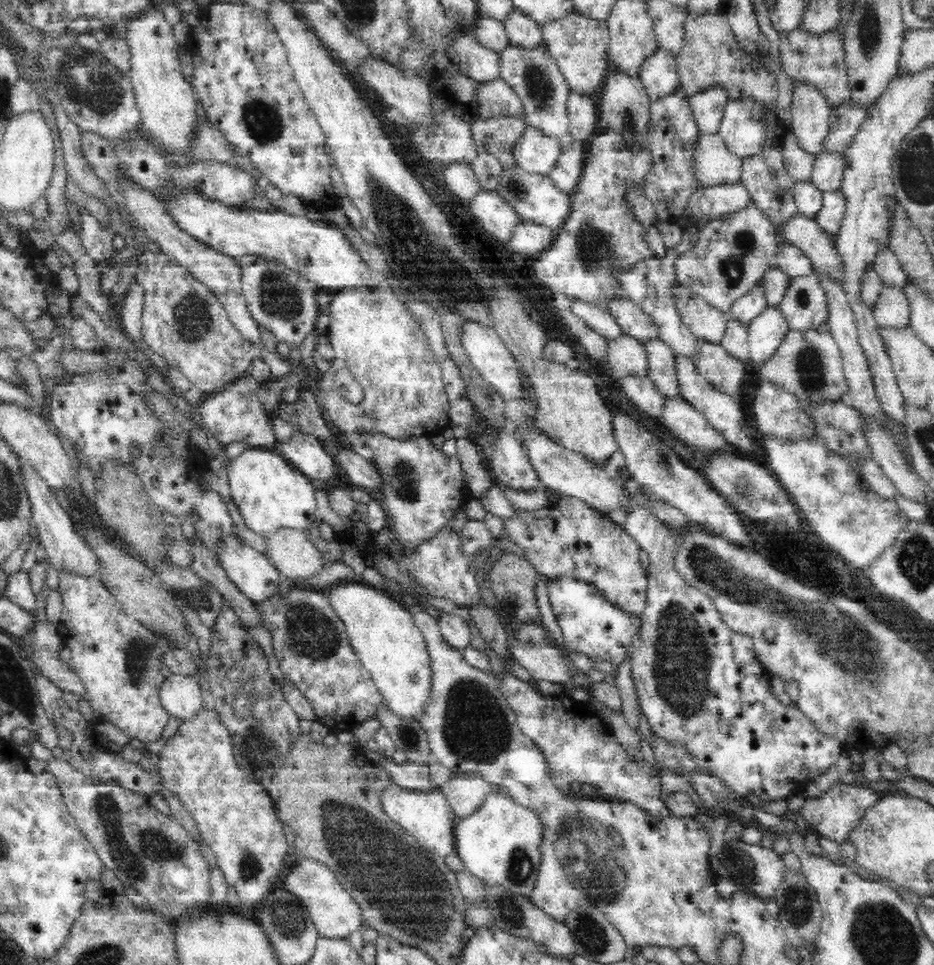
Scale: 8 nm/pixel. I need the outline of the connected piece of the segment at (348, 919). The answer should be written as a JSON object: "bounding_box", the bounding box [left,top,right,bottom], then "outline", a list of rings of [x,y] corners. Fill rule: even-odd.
{"bounding_box":[285,858,366,938],"outline":[[[301,858],[288,873],[285,882],[286,888],[294,891],[306,903],[306,908],[310,911],[320,935],[329,938],[347,938],[354,932],[361,932],[366,925],[362,905],[342,886],[334,871],[321,862]]]}

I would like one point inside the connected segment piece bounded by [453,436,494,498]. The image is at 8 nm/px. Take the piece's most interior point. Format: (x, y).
(474, 479)

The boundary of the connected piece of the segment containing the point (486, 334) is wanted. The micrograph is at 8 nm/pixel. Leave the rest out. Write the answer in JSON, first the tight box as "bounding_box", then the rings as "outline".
{"bounding_box":[456,321,524,399],"outline":[[[464,321],[458,325],[456,335],[459,348],[467,355],[467,361],[477,370],[477,373],[491,384],[505,399],[524,399],[524,389],[517,372],[517,360],[508,349],[504,339],[495,328]]]}

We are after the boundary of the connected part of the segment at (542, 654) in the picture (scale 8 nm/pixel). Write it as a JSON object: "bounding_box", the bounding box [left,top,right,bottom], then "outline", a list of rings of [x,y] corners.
{"bounding_box":[509,640,572,687],"outline":[[[513,640],[509,645],[512,659],[528,670],[530,679],[565,687],[572,680],[572,665],[555,646]]]}

